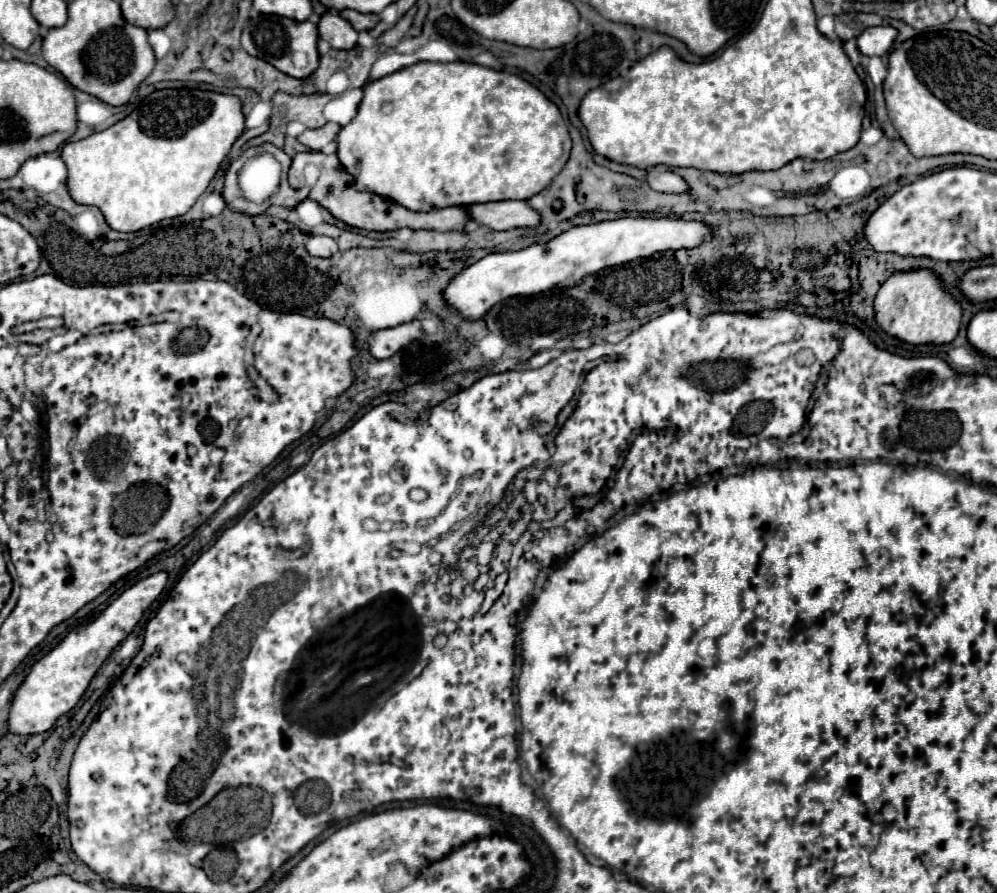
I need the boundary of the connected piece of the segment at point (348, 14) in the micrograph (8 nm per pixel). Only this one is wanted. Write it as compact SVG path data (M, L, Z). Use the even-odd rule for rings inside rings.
M344 10L340 12L340 16L344 20L348 20L358 32L362 30L372 30L376 24L378 24L378 14L362 14L362 12L356 12L356 10Z

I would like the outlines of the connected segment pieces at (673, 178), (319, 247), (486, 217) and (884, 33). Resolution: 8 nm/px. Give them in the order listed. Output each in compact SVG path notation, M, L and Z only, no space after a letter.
M648 170L648 184L650 184L650 188L652 190L656 190L656 192L666 192L666 194L684 194L684 192L688 192L690 188L688 188L688 184L684 182L684 178L682 176L678 176L678 174L674 174L674 172L670 172L670 170L662 170L662 172L658 172L658 170Z
M310 236L306 242L306 250L310 256L318 256L318 258L330 258L338 252L338 246L332 238L328 236Z
M502 200L492 204L474 204L468 208L474 222L490 226L492 230L514 230L514 228L538 228L540 214L524 200Z
M884 24L884 26L874 26L874 28L866 28L866 30L858 36L856 46L858 46L858 50L860 50L862 54L866 54L866 56L874 56L874 54L876 54L876 56L884 56L884 54L890 52L890 46L892 46L896 34L898 34L898 32L896 32L892 26L888 26L888 24Z

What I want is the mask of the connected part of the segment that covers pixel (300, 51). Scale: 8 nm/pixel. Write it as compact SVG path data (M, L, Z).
M254 16L250 24L242 32L242 48L272 64L280 72L292 78L308 78L316 72L320 56L318 56L318 28L310 20L298 22L282 16Z

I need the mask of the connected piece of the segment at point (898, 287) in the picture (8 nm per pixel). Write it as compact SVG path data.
M930 270L898 272L890 276L874 300L876 324L888 334L908 344L948 344L956 338L962 318L960 304L944 292L942 282Z

